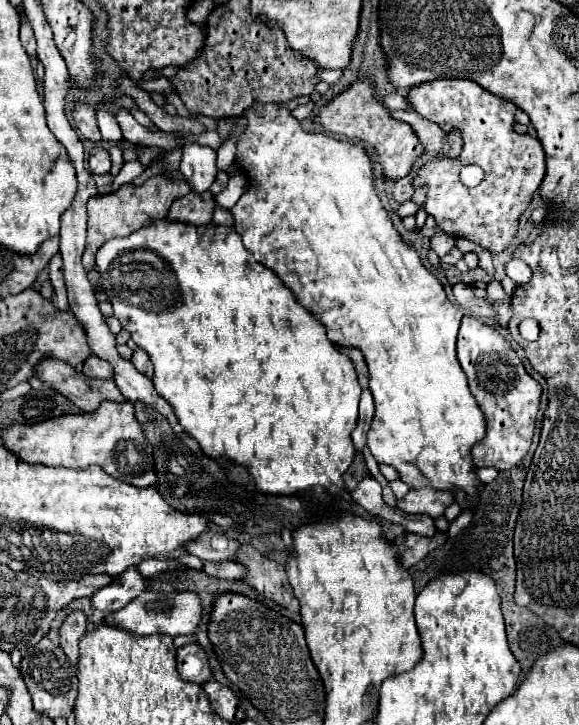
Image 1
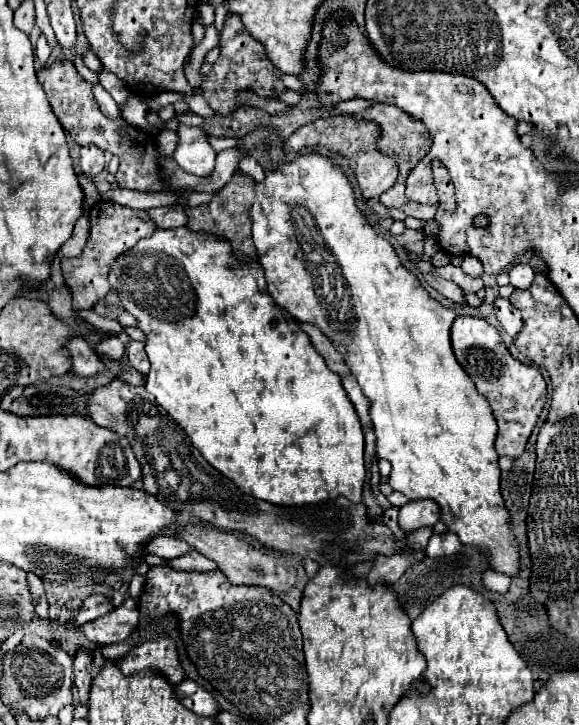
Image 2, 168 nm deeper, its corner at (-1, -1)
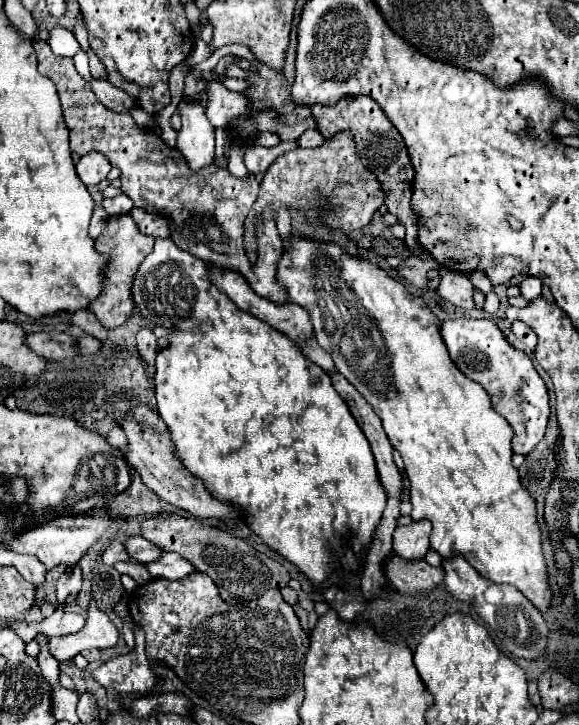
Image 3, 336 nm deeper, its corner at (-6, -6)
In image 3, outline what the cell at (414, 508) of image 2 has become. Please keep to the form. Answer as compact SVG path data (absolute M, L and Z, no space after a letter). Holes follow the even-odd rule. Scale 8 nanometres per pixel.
M425 519L397 527L393 533L393 551L405 559L423 559L429 549L429 535L431 523L425 523Z

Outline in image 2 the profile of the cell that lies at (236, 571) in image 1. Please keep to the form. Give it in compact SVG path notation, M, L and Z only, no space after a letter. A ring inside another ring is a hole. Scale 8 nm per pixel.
M192 550L190 554L182 554L180 558L166 560L166 566L172 566L174 570L214 570L216 564L212 564L208 558L204 558L200 552Z

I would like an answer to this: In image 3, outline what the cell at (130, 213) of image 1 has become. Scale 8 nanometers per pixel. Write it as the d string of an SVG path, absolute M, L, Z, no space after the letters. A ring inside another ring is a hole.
M129 213L109 217L107 223L105 223L105 229L95 239L95 249L101 255L107 255L109 263L107 263L107 269L105 269L103 289L101 289L99 297L95 297L89 303L89 309L97 315L97 319L103 323L103 327L111 329L111 327L123 325L127 321L127 317L131 315L131 311L135 309L133 299L129 295L129 287L131 287L131 281L133 281L133 275L135 275L137 267L141 265L141 259L145 259L145 255L149 255L149 251L153 249L153 241L155 241L153 237L143 235L137 229L137 223Z

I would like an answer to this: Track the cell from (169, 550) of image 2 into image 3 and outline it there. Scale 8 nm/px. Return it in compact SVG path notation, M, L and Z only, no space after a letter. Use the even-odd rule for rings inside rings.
M131 537L125 543L125 549L133 559L137 559L141 563L153 563L163 555L163 549L159 549L155 543L151 543L143 537Z

